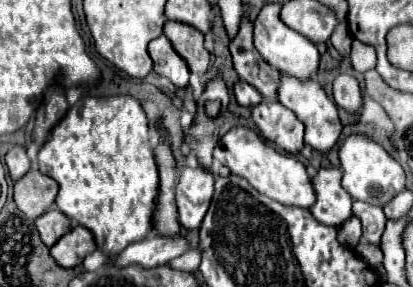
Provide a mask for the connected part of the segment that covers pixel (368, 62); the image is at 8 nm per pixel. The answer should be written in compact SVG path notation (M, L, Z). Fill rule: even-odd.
M352 42L352 50L350 50L350 64L356 72L366 72L372 70L376 66L376 52L374 48L370 48L368 44L362 42Z

